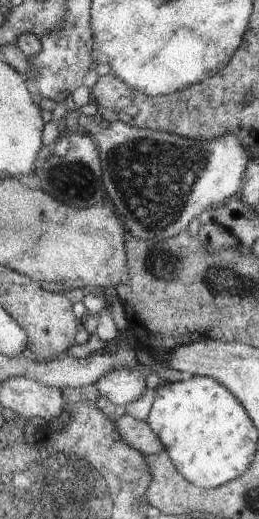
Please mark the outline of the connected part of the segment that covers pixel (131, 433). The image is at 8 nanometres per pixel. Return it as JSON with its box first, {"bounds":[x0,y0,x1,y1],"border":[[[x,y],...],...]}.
{"bounds":[117,414,166,455],"border":[[[127,414],[117,420],[118,432],[128,444],[146,455],[158,455],[166,450],[160,436],[154,432],[149,422],[133,418]]]}

